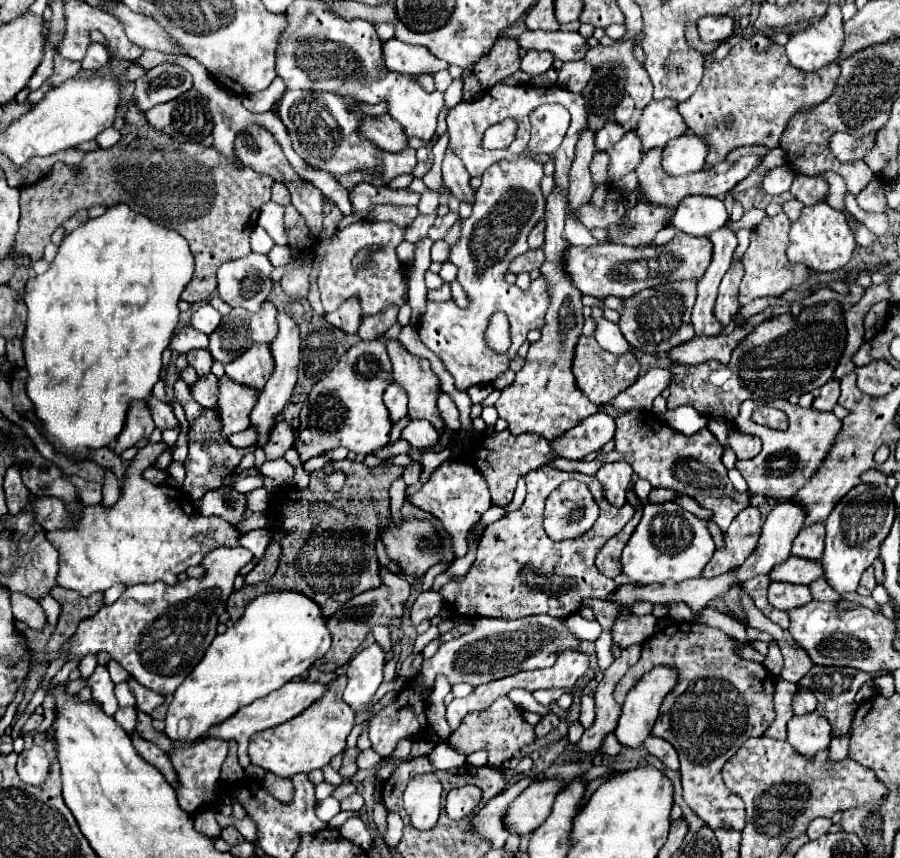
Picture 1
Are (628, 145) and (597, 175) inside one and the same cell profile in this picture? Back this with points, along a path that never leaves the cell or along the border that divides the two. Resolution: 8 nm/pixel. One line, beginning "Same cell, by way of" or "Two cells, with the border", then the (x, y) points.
Two cells, with the border (606, 183), (609, 177), (610, 166), (610, 155), (608, 155), (608, 152)

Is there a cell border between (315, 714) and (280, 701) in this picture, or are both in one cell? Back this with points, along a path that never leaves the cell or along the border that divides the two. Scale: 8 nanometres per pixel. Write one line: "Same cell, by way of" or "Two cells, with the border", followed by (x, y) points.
Two cells, with the border (270, 732), (278, 725), (297, 717), (302, 711), (305, 711), (312, 705), (314, 701), (320, 699), (324, 694), (325, 686)

